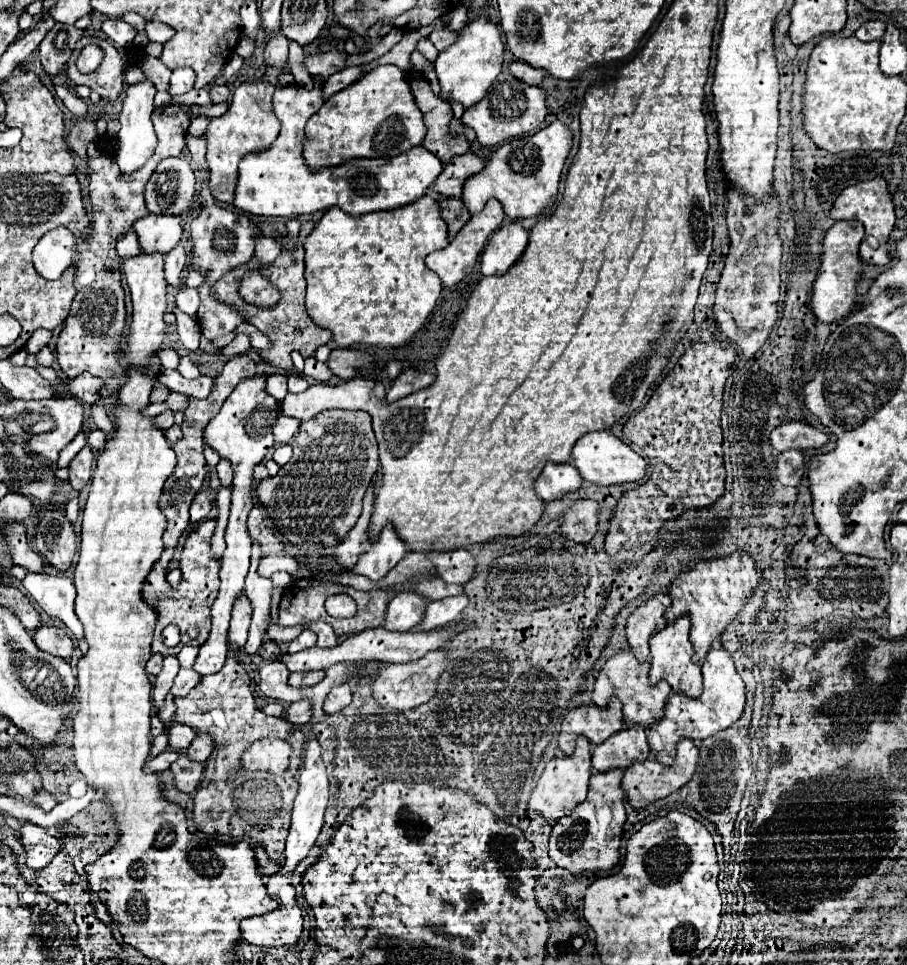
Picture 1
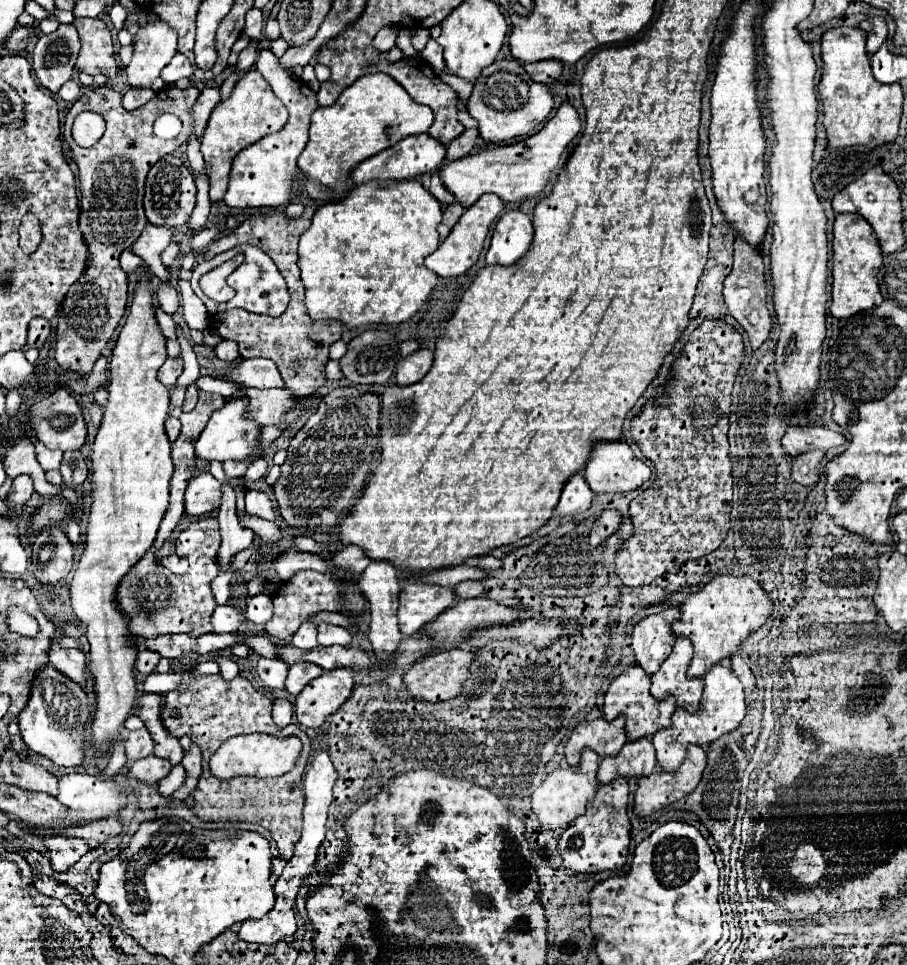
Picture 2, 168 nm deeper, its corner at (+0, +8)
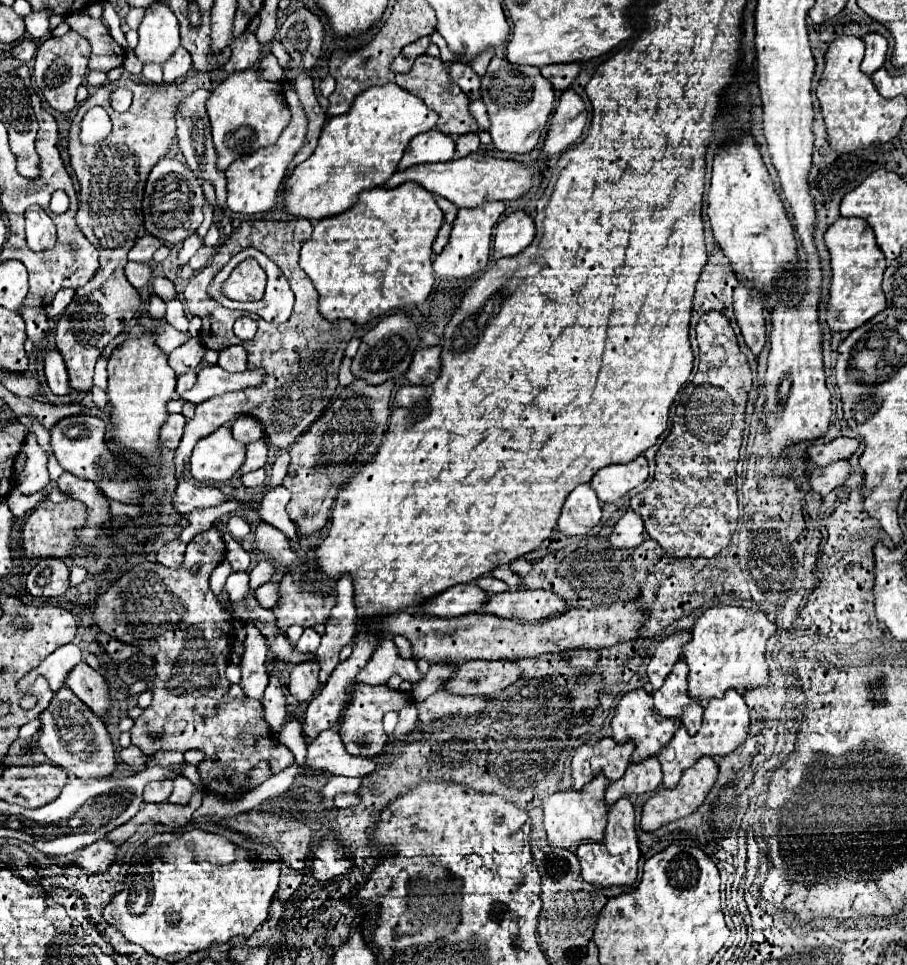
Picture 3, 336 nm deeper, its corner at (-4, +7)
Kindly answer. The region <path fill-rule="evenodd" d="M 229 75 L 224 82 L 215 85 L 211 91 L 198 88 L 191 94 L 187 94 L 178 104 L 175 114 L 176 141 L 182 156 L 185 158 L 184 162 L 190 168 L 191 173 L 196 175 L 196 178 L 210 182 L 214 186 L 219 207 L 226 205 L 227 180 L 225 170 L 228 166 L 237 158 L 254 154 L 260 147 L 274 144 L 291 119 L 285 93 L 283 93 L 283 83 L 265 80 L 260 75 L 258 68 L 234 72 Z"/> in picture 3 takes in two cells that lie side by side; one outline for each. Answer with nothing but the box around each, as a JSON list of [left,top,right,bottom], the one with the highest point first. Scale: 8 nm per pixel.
[[205,68,291,171],[175,88,227,207]]

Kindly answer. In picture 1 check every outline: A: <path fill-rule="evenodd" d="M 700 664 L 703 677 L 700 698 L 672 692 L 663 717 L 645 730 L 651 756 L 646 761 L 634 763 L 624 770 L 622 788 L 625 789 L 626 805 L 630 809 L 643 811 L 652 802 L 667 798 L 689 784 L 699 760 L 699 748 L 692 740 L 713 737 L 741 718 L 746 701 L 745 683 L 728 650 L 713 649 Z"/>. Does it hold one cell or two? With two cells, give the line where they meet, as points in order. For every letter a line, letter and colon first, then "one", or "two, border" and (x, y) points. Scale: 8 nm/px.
A: two, border (691, 740), (683, 738), (676, 745), (674, 761), (669, 765), (662, 764), (651, 756)

